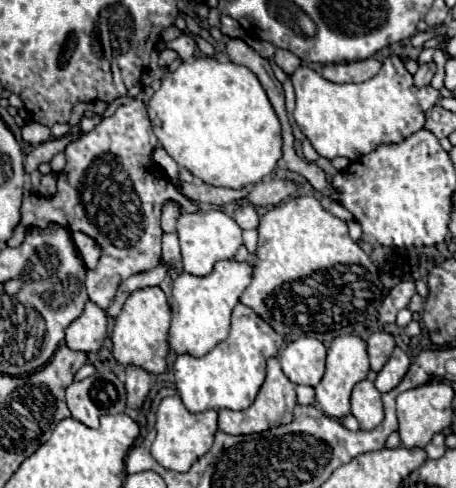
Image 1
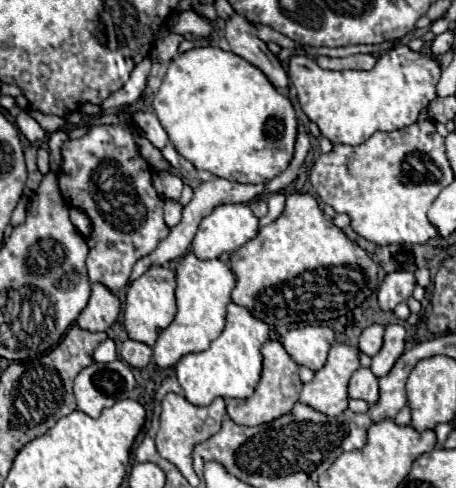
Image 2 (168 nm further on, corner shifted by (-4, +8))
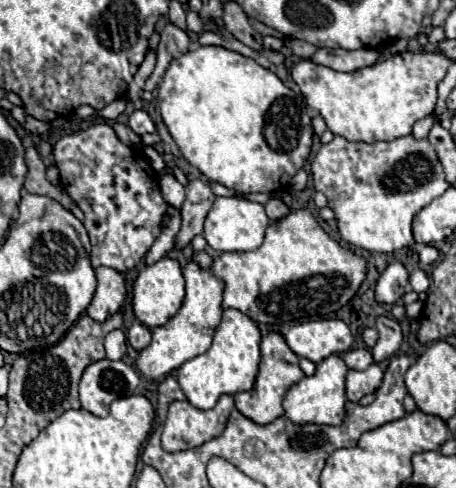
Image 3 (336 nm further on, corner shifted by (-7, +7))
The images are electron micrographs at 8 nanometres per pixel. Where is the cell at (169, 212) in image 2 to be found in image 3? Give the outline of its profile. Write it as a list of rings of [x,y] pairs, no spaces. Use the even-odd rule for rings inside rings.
[[[172,173],[160,175],[160,191],[162,191],[162,197],[166,199],[166,203],[170,203],[176,209],[182,205],[184,195],[186,195],[186,187],[182,183],[178,183]]]

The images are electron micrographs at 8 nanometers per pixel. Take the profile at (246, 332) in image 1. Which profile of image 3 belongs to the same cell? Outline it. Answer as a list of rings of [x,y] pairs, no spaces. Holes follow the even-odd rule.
[[[224,309],[222,321],[214,331],[212,347],[186,361],[178,371],[176,379],[186,395],[186,399],[198,409],[212,409],[222,393],[234,395],[238,391],[248,391],[254,385],[258,363],[260,363],[260,331],[256,323],[236,309]]]

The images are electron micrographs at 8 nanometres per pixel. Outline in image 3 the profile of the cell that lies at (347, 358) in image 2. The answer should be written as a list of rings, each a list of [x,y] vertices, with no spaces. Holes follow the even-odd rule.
[[[330,355],[328,359],[320,361],[316,365],[316,373],[312,377],[302,377],[296,385],[288,389],[284,395],[282,407],[284,407],[284,417],[290,419],[294,425],[306,425],[306,423],[316,423],[316,425],[340,425],[344,421],[344,377],[348,373],[346,363],[342,361],[340,355]]]

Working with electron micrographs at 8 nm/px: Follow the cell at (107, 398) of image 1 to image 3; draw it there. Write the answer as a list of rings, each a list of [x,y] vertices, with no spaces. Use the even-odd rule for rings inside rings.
[[[94,361],[86,367],[80,379],[82,409],[96,417],[106,417],[110,413],[110,403],[134,395],[138,383],[138,373],[124,361]]]

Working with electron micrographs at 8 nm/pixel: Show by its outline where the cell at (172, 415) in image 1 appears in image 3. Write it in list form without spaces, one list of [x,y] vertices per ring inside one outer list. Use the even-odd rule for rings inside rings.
[[[222,395],[216,407],[208,411],[196,409],[188,401],[174,401],[168,409],[166,425],[162,431],[164,449],[174,453],[198,447],[210,441],[212,437],[218,437],[226,427],[232,409],[234,409],[232,395]]]

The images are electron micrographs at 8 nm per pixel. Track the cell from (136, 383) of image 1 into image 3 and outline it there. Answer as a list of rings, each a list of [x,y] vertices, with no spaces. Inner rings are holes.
[[[134,321],[134,325],[128,329],[128,343],[130,343],[136,351],[140,351],[140,349],[144,349],[144,345],[148,345],[148,341],[152,341],[150,329],[148,329],[144,323]]]

